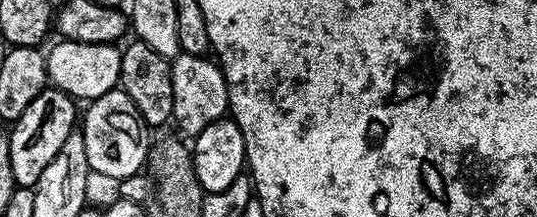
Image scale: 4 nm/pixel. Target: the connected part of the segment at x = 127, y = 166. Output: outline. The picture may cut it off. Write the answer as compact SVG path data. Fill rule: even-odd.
M109 87L101 96L88 102L83 113L83 132L87 147L87 163L94 174L101 177L113 177L114 182L123 180L146 168L149 147L151 144L150 130L145 120L139 115L135 103L120 87ZM113 88L113 89L109 89Z

